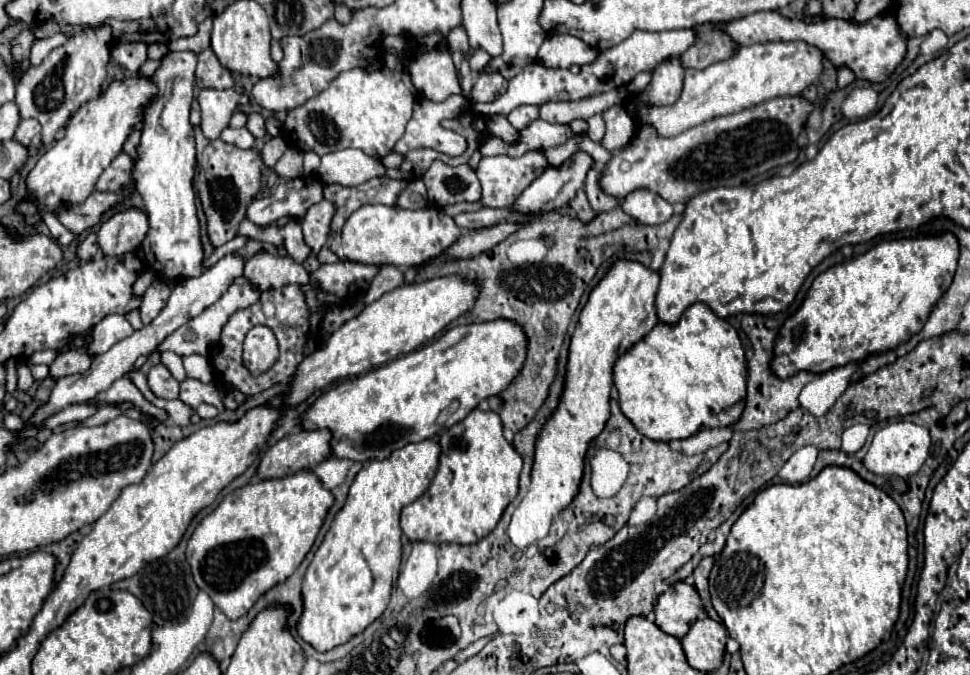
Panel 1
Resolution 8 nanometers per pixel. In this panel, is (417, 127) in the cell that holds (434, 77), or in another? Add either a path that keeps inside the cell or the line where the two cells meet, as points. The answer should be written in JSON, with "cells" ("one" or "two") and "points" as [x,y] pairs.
{"cells":"two","points":[[418,95],[425,96],[428,100],[432,100],[432,102],[440,103],[446,100],[446,97],[449,95],[460,94]]}

